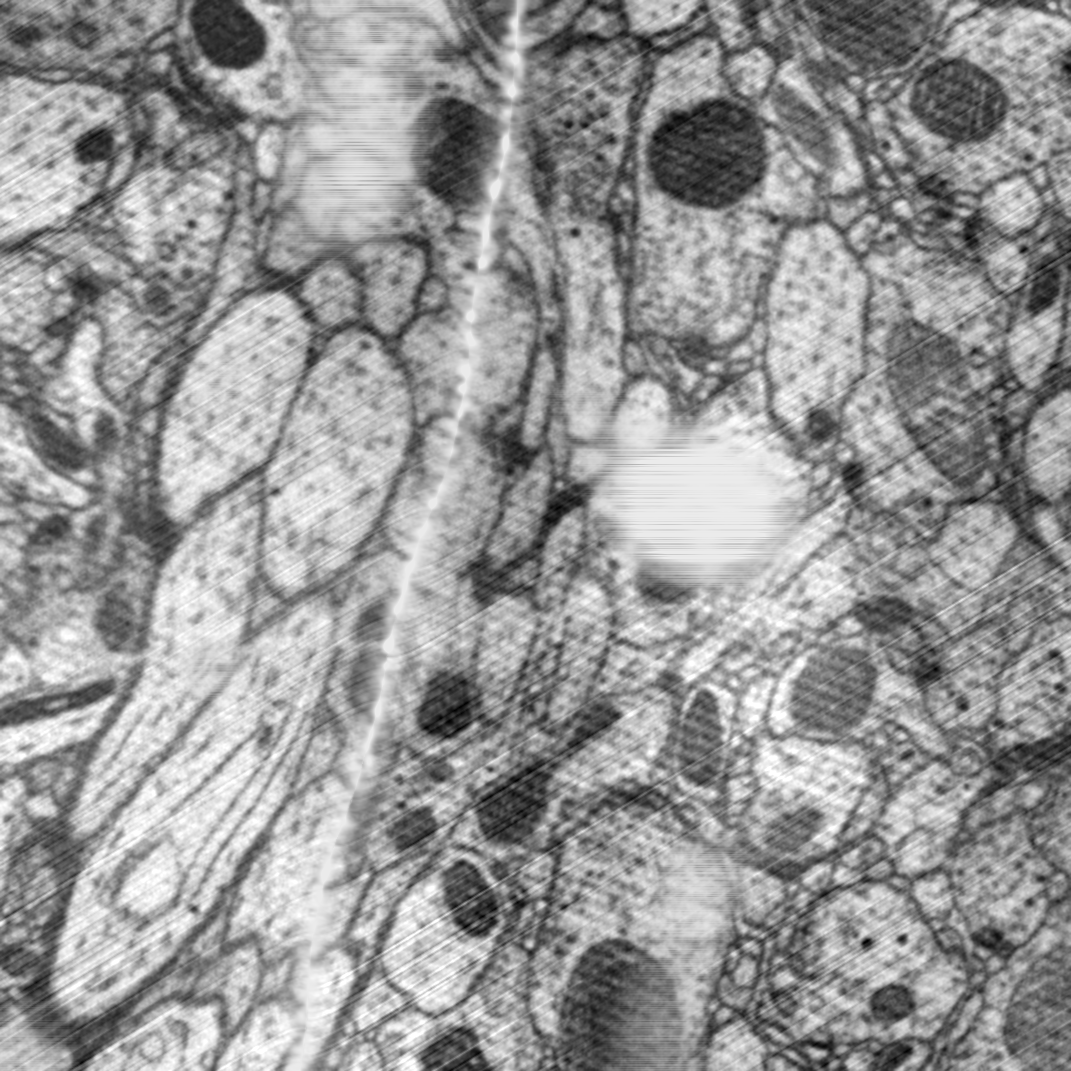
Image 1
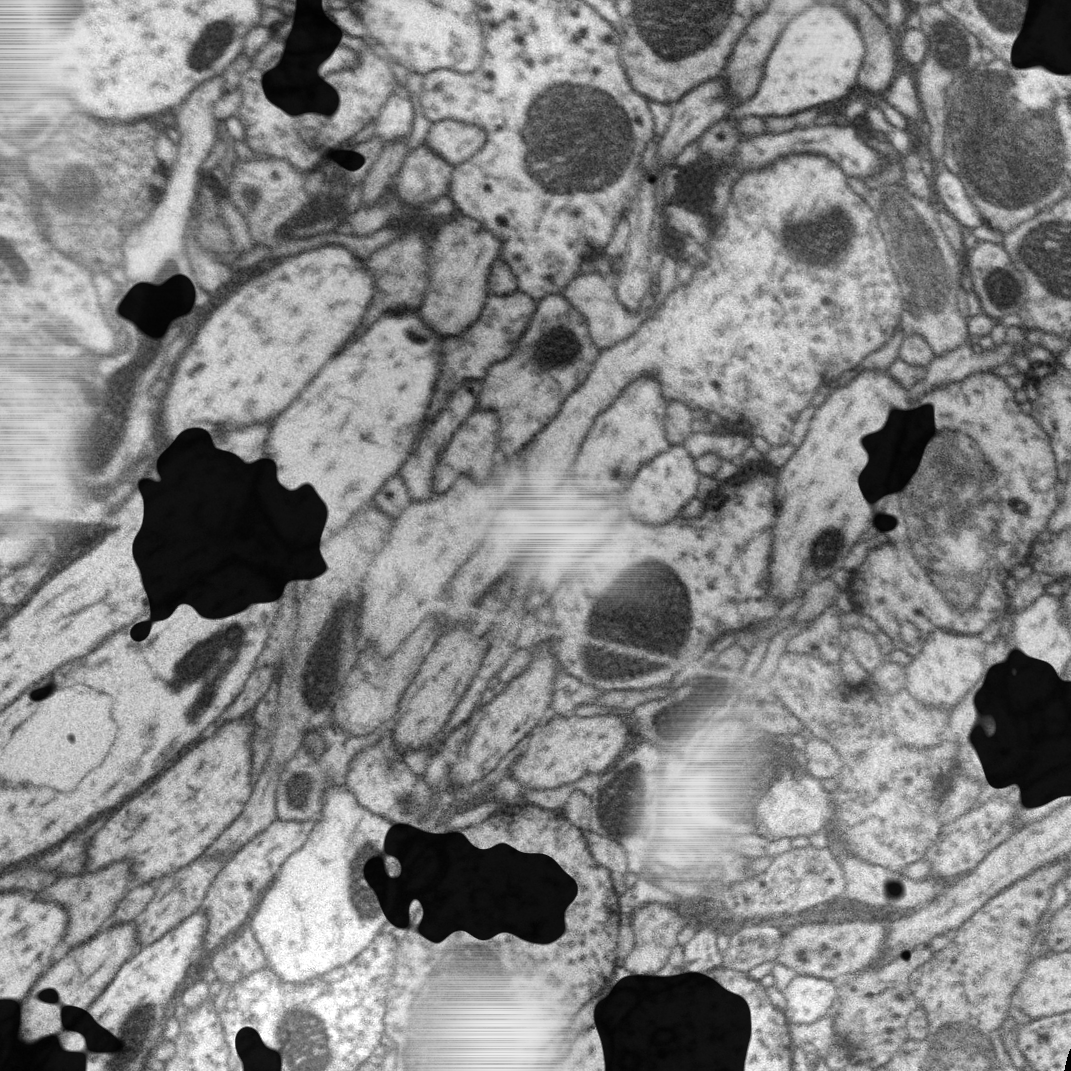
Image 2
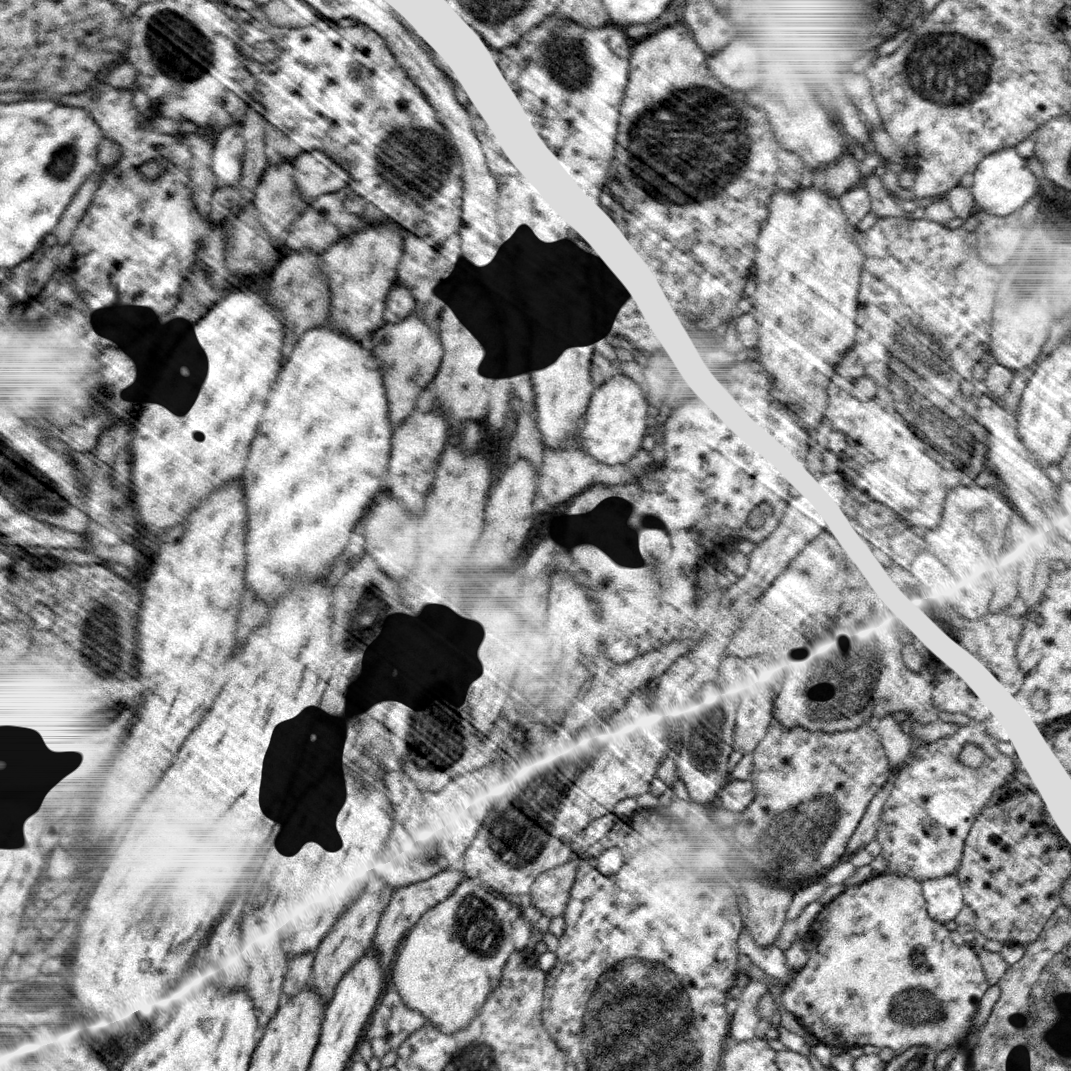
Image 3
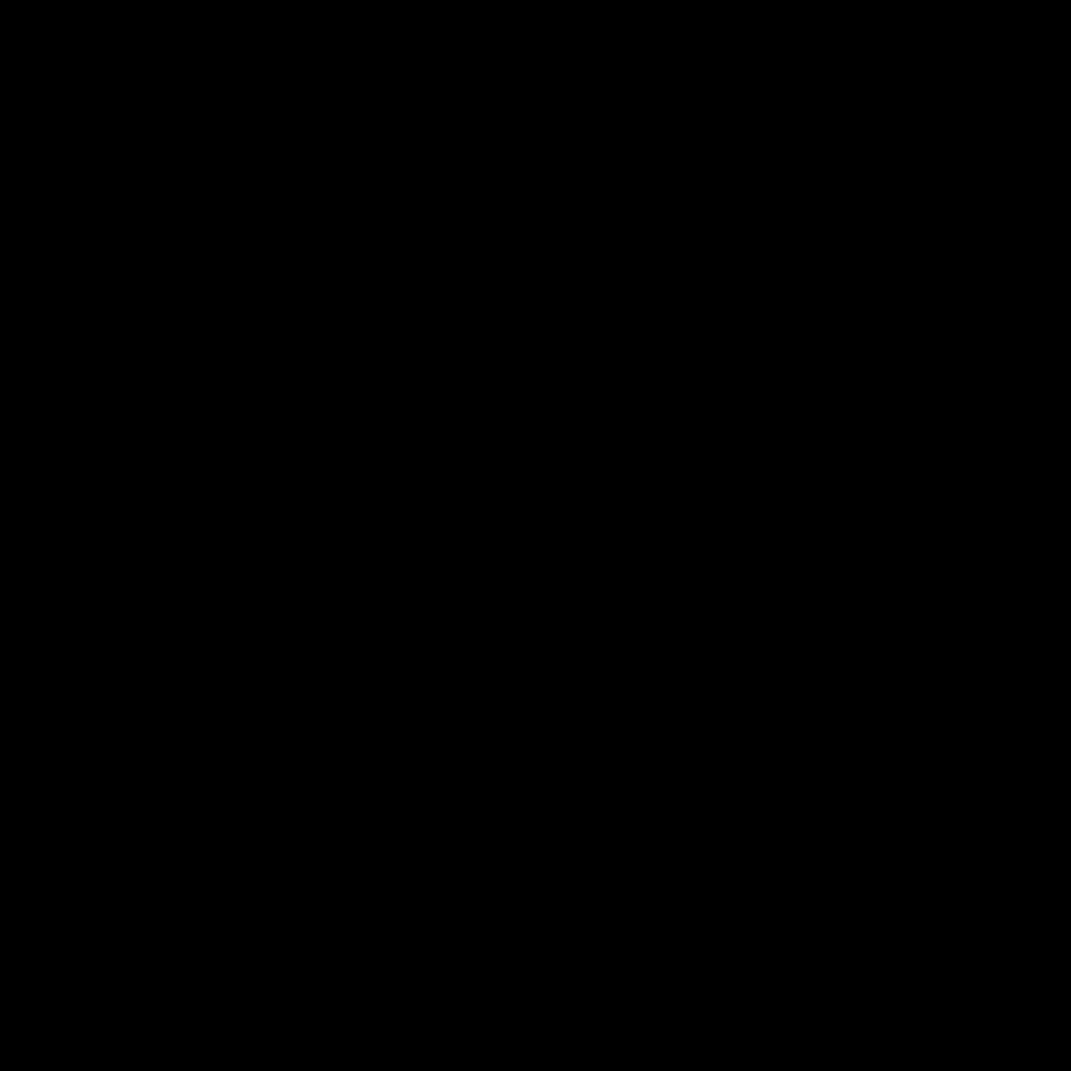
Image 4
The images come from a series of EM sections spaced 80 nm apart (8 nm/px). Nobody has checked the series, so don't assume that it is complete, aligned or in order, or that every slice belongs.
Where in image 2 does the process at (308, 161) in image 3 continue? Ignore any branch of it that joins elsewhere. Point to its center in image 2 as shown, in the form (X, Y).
(457, 138)

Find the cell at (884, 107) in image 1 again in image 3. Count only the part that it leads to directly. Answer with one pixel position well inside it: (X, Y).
(859, 85)

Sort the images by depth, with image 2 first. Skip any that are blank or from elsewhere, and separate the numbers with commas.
2, 1, 3

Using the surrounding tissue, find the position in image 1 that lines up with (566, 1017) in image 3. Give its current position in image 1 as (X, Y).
(549, 999)

